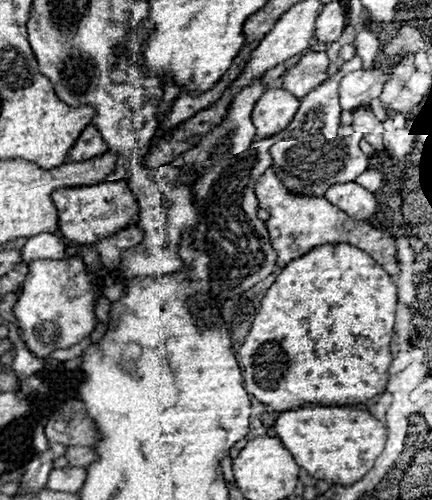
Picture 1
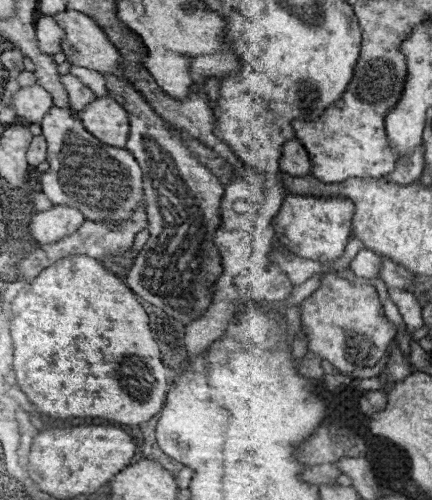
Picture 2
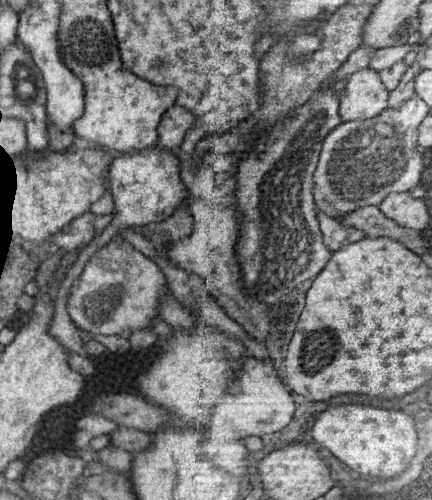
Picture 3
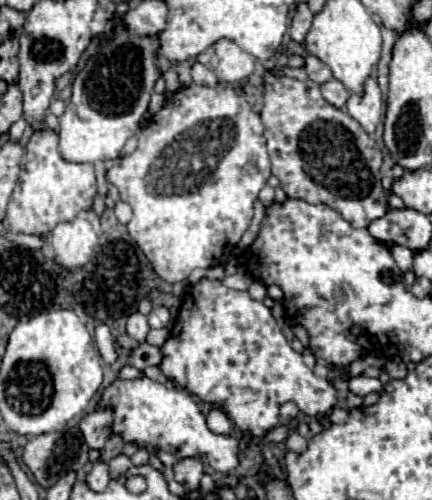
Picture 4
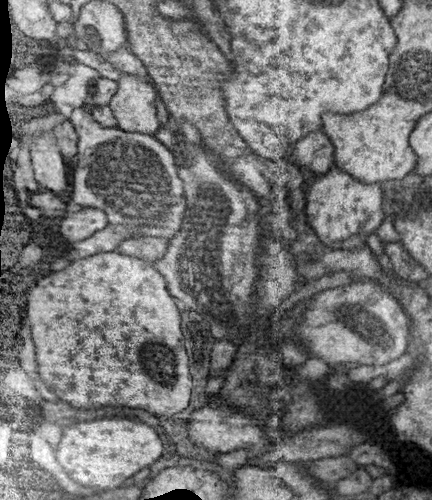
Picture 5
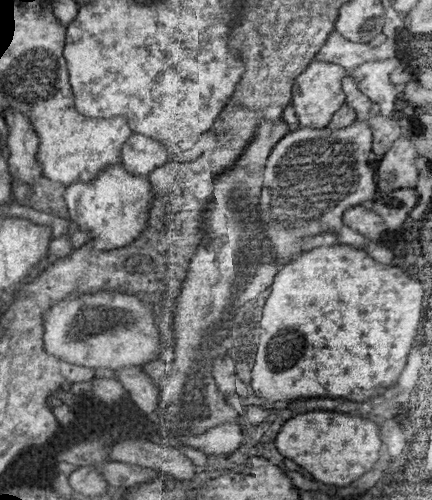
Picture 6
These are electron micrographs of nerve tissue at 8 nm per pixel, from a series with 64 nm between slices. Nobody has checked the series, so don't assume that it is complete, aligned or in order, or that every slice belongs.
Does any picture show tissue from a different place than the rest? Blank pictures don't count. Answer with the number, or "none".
4

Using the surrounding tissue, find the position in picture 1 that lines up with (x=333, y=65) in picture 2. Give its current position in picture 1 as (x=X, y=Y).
(x=50, y=51)

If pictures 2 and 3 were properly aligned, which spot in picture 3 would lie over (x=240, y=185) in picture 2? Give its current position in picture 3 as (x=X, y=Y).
(x=223, y=156)

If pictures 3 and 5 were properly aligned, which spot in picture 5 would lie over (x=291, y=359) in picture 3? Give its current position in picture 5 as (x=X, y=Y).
(x=188, y=377)

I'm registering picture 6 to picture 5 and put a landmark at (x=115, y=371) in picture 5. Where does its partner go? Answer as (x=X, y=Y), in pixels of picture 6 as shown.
(x=326, y=364)

